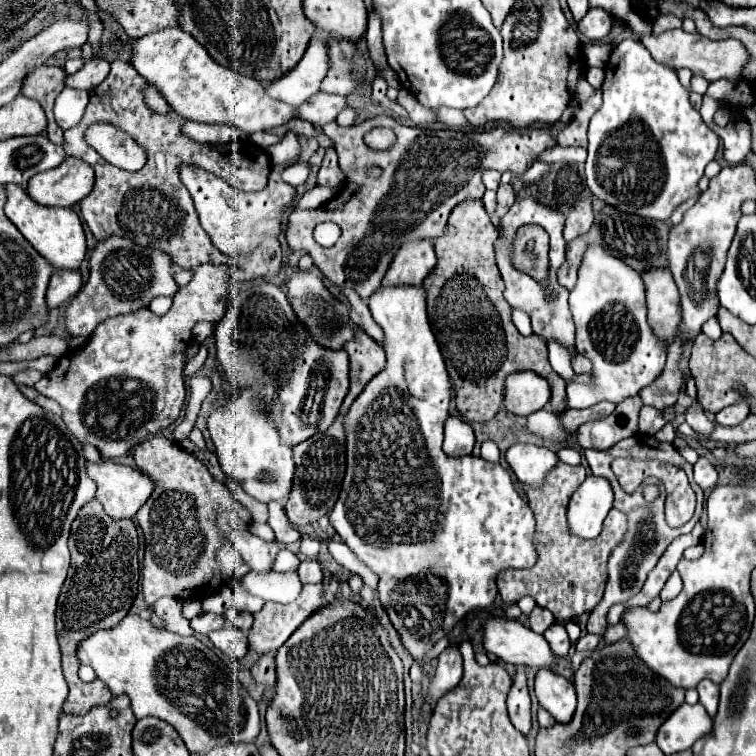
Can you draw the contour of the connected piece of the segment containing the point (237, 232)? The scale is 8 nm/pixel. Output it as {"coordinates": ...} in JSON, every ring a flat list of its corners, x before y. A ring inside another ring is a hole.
{"coordinates":[[181,167,181,179,193,195,199,221,219,251,231,257,239,257,251,253,265,237,279,235,285,211,289,209,295,197,295,187,281,181,283,169,285,167,271,171,267,189,259,193,241,193,239,189,227,185,227,181,215,177,213,173,195,167]]}

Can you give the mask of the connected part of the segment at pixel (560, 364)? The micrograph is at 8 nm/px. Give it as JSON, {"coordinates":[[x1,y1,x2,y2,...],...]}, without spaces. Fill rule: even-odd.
{"coordinates":[[555,343,549,345,549,361,551,361,551,367,567,381,571,383,573,377,575,377,575,371,571,367,571,357,567,355,567,351]]}

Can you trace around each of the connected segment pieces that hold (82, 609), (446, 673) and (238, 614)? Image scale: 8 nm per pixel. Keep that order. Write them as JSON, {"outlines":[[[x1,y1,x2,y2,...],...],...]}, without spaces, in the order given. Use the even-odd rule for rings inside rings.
{"outlines":[[[89,501,79,511,79,517,73,521,71,537,69,537,71,569,69,569,69,575,63,583,63,589,61,589,61,595,57,601,57,637,59,637,59,645,61,645,61,655,63,655,63,675,69,685,69,695,63,703,65,713,87,713,87,709,91,709,95,705,105,705,111,699,111,691,107,689,107,685,103,681,83,683,77,677,77,669,79,669,77,647,81,641,91,637,95,631,113,629,129,613,140,585,140,564,137,549,139,549,139,539,137,539,137,529,135,529,133,521,111,519,103,511,99,501]],[[451,645,439,655,439,665,437,665,435,677,431,679,429,695,433,699,443,697,447,691,457,687,457,683,461,681,461,673,463,673,463,659,461,659,459,647]],[[229,609,225,613,225,617,237,627,237,629,243,629,243,631,249,631,251,625,253,625,253,615,247,613,247,611,237,611,237,609]]]}

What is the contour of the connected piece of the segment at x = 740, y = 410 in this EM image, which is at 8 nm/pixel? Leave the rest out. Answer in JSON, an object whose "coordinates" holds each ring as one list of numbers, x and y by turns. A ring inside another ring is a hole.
{"coordinates":[[737,403,737,405,731,405,731,407,721,409,715,415,715,423,721,425,721,427,729,427,729,425,741,423,747,415,749,415,749,407,745,403]]}

